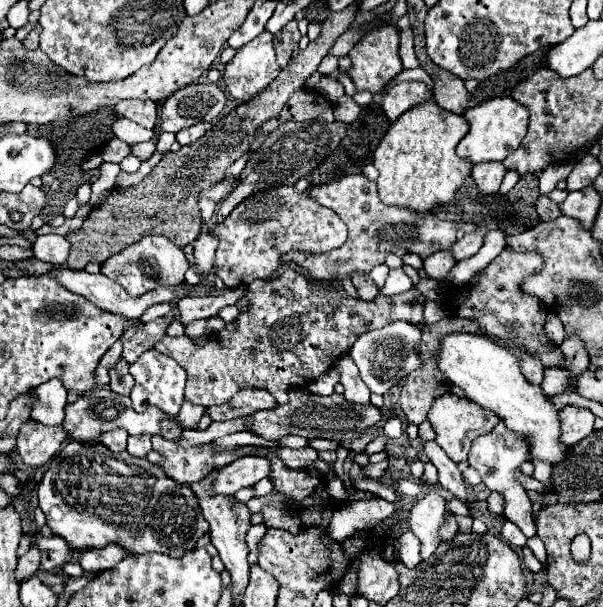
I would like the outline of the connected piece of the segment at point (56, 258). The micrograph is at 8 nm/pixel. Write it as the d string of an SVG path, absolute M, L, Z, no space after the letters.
M56 234L38 236L36 242L32 244L34 256L42 262L52 262L52 264L64 264L68 258L68 250L70 250L68 240Z

